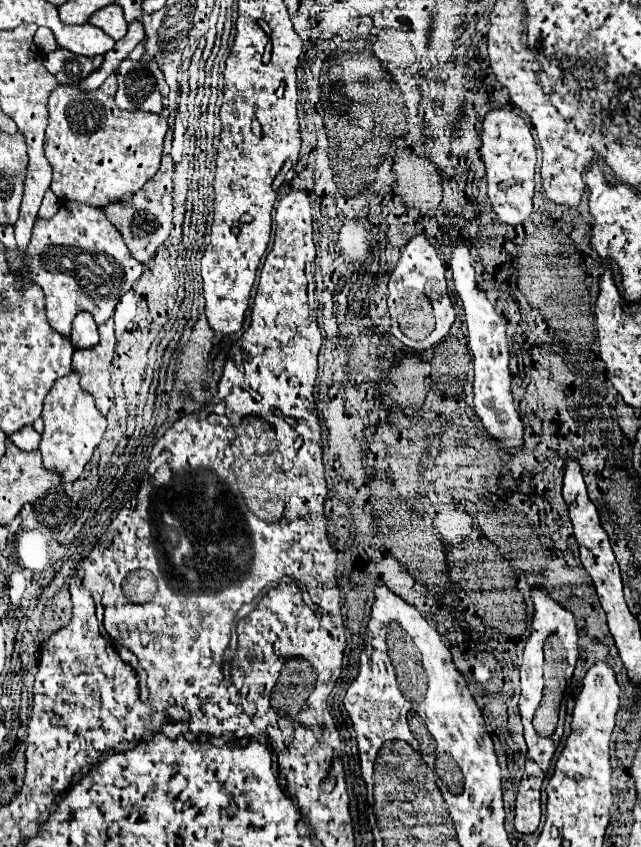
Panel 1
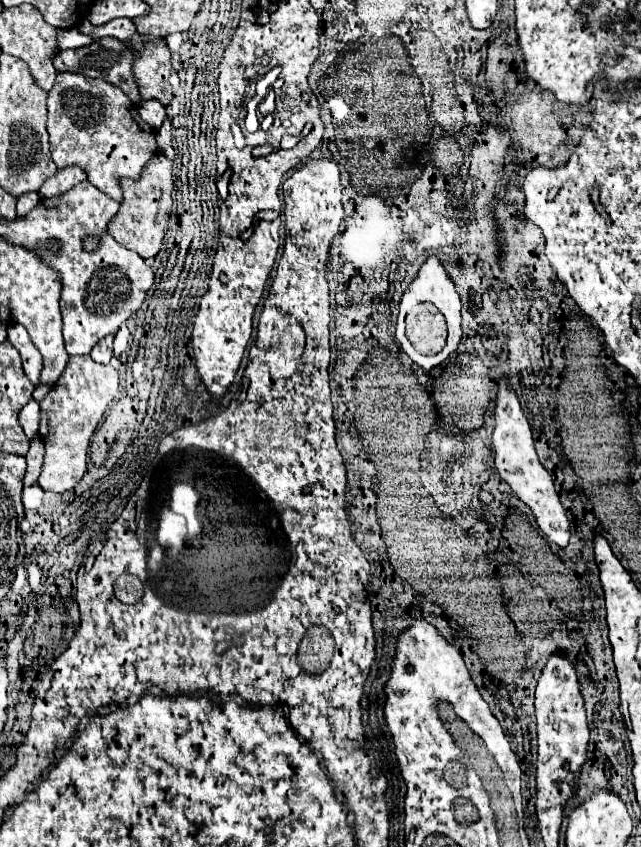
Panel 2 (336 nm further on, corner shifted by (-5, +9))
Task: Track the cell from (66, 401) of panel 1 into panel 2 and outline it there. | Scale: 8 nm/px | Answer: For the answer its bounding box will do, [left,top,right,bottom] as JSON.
[39,355,119,493]

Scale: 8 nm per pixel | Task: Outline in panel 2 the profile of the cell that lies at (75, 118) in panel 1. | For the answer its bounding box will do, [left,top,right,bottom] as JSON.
[47,73,157,201]

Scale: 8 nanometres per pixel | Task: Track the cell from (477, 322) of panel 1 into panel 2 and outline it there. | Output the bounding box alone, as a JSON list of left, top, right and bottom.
[493,377,571,547]

